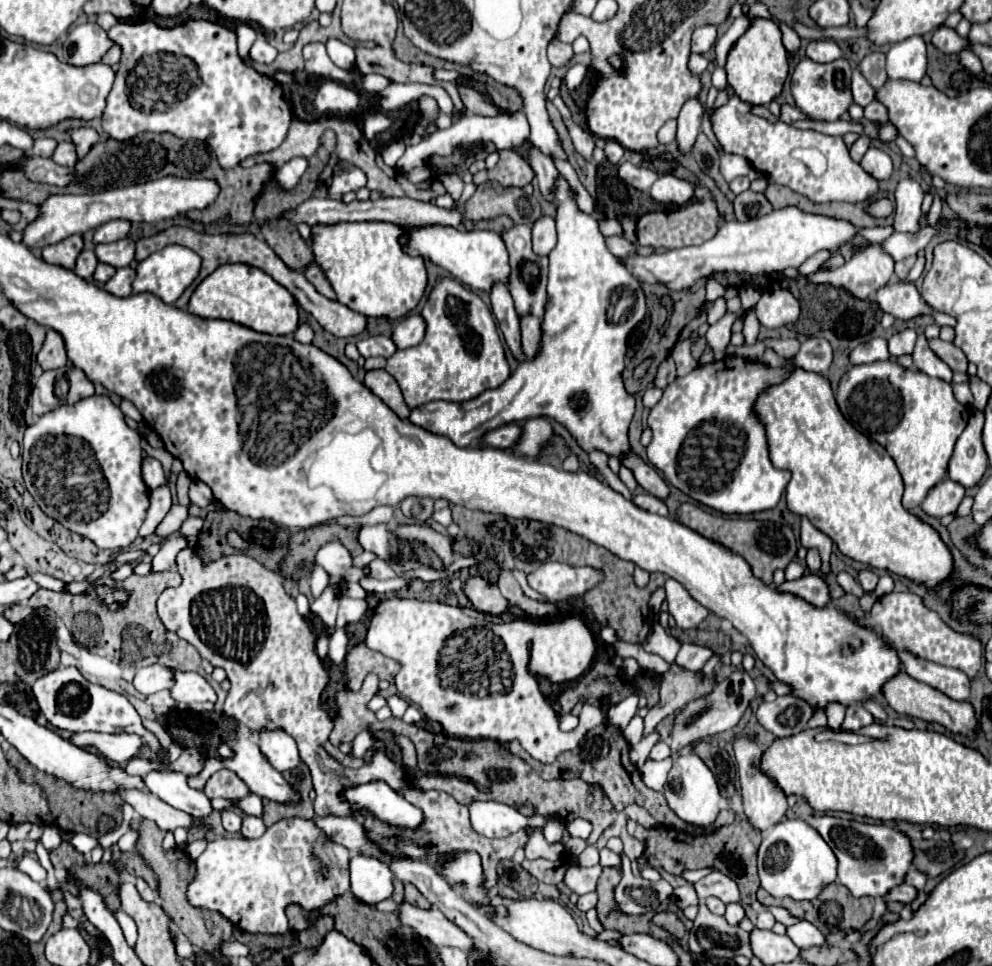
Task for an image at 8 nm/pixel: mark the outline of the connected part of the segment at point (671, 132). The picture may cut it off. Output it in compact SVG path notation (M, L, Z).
M670 119L660 131L658 131L660 143L670 143L676 139L676 119Z

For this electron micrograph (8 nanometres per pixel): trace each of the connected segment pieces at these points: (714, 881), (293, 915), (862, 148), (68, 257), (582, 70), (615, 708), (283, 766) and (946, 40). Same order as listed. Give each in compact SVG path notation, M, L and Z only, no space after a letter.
M717 871L700 879L698 883L694 883L698 899L704 901L708 897L718 897L724 903L732 903L732 901L740 901L740 891L734 879L730 879L728 875Z
M296 905L288 907L286 915L288 915L290 927L292 927L294 931L302 931L302 929L308 927L308 923L306 923L306 915L304 915L304 911L300 911L300 907L296 907Z
M860 135L860 139L850 147L850 155L852 155L852 159L854 159L856 163L860 163L862 157L864 157L864 153L868 151L868 147L870 147L870 137Z
M72 235L60 243L54 245L46 245L42 249L42 259L48 263L56 263L62 265L66 269L74 269L76 257L82 251L82 237L80 235Z
M574 63L574 65L568 69L566 77L564 77L564 81L566 81L568 89L576 89L576 87L582 83L584 75L586 75L586 67L584 67L584 65L580 65L580 63Z
M626 697L608 709L608 721L614 727L624 729L628 725L628 721L636 715L636 707L638 707L638 697Z
M262 731L260 739L260 751L276 771L296 771L302 765L296 741L286 731Z
M938 27L936 33L934 33L934 37L932 37L932 45L934 45L938 51L942 51L942 53L952 55L952 53L958 53L960 49L964 49L966 41L964 41L962 37L958 37L954 29Z

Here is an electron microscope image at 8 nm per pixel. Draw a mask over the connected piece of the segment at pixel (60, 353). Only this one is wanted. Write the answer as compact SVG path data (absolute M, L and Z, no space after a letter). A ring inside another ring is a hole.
M48 329L46 341L44 341L44 345L38 353L38 365L44 371L46 369L62 369L62 367L68 365L68 357L66 357L66 351L64 351L64 341L52 329Z

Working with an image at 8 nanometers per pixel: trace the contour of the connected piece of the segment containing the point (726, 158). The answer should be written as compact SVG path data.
M718 149L720 153L720 173L724 175L726 181L732 181L734 177L742 177L742 175L748 175L750 173L750 163L738 155L730 155L730 153L724 153L722 149Z

